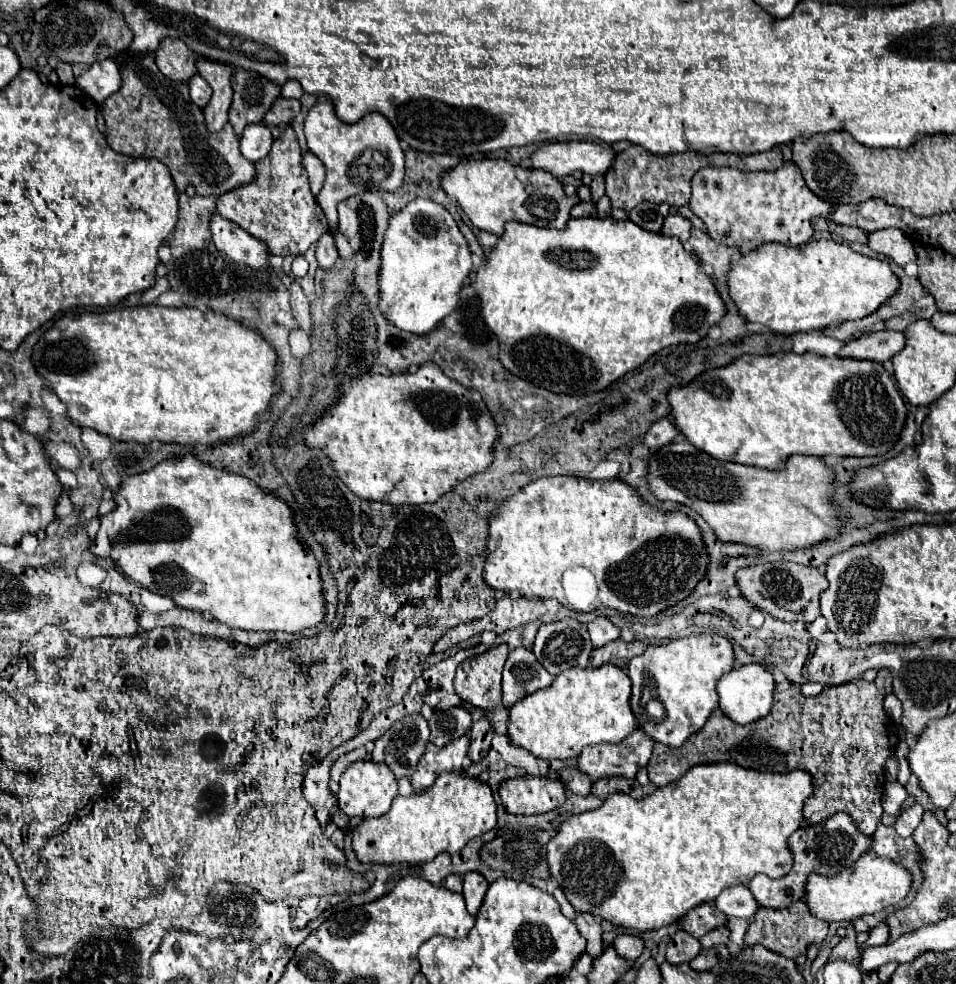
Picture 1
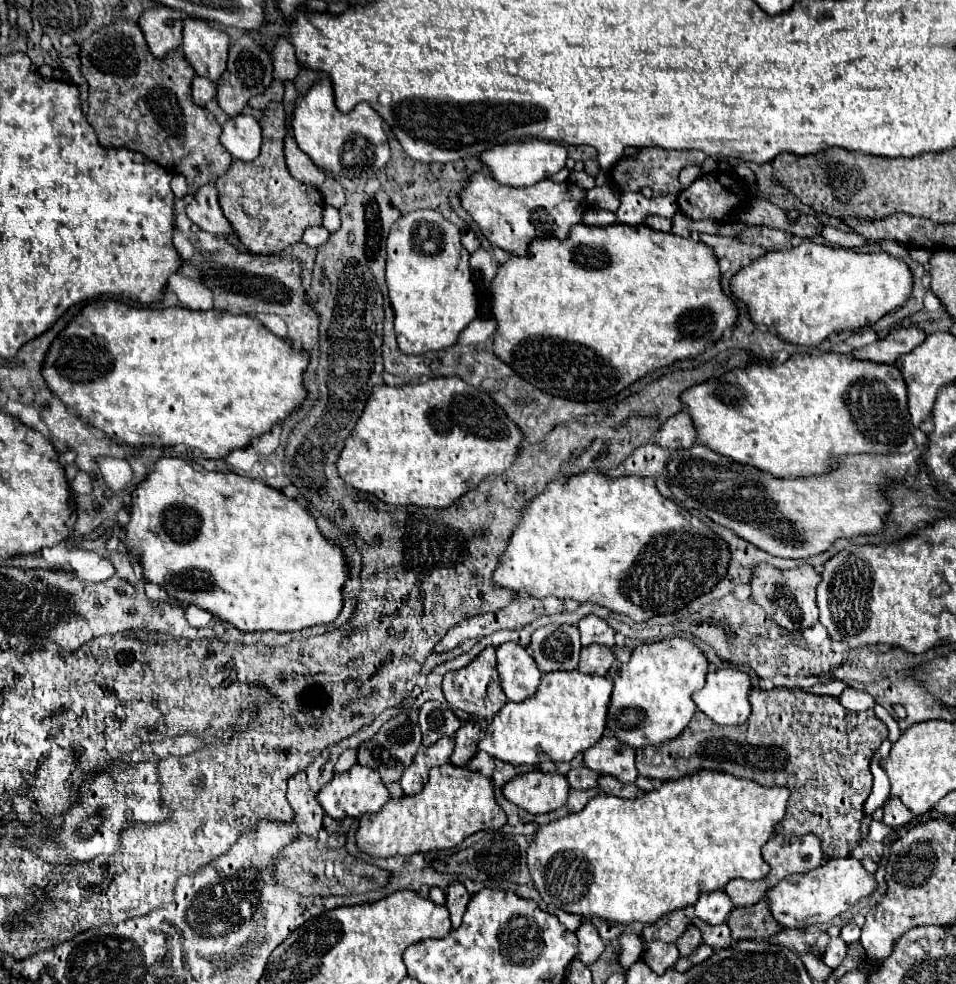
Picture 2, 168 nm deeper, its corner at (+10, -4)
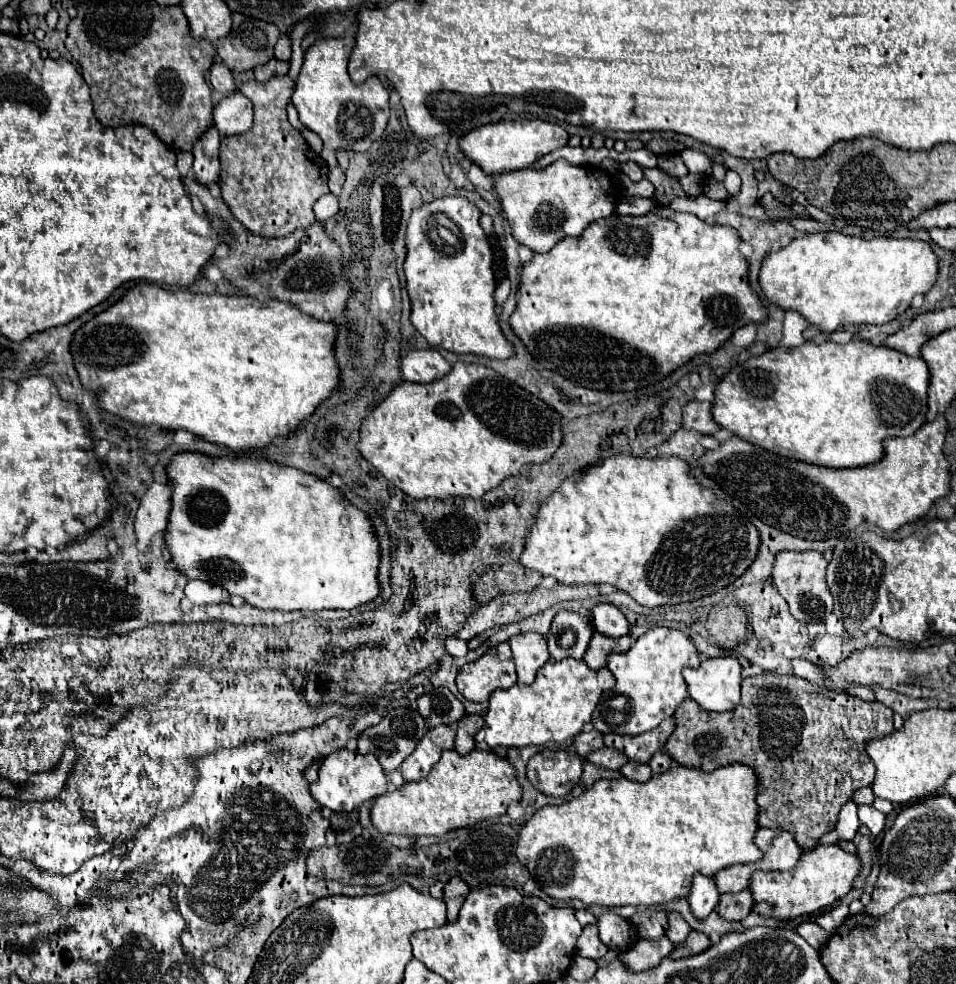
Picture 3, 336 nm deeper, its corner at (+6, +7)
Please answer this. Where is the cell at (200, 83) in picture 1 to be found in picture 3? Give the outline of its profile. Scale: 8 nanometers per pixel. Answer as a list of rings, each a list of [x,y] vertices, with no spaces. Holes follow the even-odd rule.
[[[214,61],[210,67],[210,83],[220,93],[230,93],[236,89],[236,81],[234,81],[232,71],[220,61]]]

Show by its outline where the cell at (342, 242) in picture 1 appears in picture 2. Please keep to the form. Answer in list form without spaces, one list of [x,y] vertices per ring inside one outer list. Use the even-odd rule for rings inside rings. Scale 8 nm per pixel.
[[[326,206],[324,208],[324,226],[334,232],[340,228],[340,216],[338,216],[338,210],[332,208],[332,206]]]

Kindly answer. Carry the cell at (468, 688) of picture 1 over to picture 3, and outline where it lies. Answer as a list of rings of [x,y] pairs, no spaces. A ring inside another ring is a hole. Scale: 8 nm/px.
[[[508,643],[490,647],[478,661],[466,663],[456,675],[458,691],[482,707],[488,705],[492,691],[510,689],[516,683],[516,669]]]

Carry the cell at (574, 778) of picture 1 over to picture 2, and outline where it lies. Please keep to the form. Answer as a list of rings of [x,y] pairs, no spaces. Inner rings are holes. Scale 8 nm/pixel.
[[[578,766],[578,768],[572,768],[566,778],[570,782],[572,788],[576,790],[586,790],[586,788],[594,788],[598,784],[598,776],[600,772],[594,772],[594,770],[588,770],[586,766]]]

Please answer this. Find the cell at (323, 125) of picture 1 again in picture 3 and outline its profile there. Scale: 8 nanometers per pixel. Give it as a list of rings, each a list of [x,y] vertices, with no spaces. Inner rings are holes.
[[[318,39],[304,55],[304,65],[298,77],[292,103],[298,109],[300,123],[316,133],[324,149],[320,157],[328,167],[336,167],[336,149],[348,149],[354,153],[364,153],[378,141],[388,127],[388,91],[378,77],[370,77],[362,85],[352,83],[348,75],[348,57],[354,47],[354,39]]]

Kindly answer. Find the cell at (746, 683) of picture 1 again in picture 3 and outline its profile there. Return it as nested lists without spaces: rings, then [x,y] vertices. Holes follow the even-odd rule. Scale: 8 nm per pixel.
[[[734,657],[704,659],[698,669],[684,669],[690,697],[706,711],[732,711],[740,699],[742,665]]]

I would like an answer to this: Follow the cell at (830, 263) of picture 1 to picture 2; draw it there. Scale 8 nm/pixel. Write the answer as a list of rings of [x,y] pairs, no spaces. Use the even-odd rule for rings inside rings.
[[[810,240],[788,250],[768,252],[766,256],[744,266],[732,278],[732,292],[748,306],[754,324],[764,324],[786,342],[806,348],[822,344],[830,334],[846,330],[854,332],[878,322],[882,316],[898,310],[910,298],[912,286],[912,272],[900,258],[894,258],[886,252],[856,252],[848,248],[816,244]]]

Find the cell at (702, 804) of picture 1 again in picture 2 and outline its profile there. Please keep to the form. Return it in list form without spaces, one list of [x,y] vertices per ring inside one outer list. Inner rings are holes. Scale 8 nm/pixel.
[[[700,770],[698,774],[692,774],[690,778],[680,778],[680,780],[668,780],[660,788],[652,792],[642,792],[634,800],[626,798],[616,798],[608,794],[598,794],[592,798],[580,812],[572,812],[560,820],[552,820],[544,826],[540,826],[526,850],[526,862],[530,876],[534,880],[536,890],[540,892],[542,900],[546,904],[552,904],[564,912],[578,914],[578,916],[598,916],[602,920],[614,922],[614,924],[630,924],[630,922],[642,922],[650,924],[662,918],[668,912],[692,906],[698,900],[698,894],[702,890],[722,890],[730,880],[734,878],[746,878],[746,880],[760,880],[764,878],[770,868],[762,860],[762,846],[768,842],[768,838],[774,832],[774,824],[784,818],[786,812],[786,802],[788,802],[788,790],[786,788],[766,788],[756,782],[750,782],[746,778],[734,778],[730,774],[718,774],[710,770]]]

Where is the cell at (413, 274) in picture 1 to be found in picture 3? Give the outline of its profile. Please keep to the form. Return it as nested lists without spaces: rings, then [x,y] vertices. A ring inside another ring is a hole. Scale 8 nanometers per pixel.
[[[440,197],[414,209],[406,227],[406,259],[404,275],[406,289],[412,303],[410,321],[430,347],[444,347],[454,353],[474,353],[492,359],[506,359],[512,355],[512,345],[504,339],[498,317],[494,315],[494,271],[488,237],[480,223],[480,209],[464,197]]]

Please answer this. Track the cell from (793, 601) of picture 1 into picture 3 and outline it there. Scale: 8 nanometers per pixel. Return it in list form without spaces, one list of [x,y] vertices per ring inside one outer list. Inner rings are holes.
[[[782,551],[776,555],[772,575],[770,575],[772,585],[788,603],[794,619],[802,623],[810,623],[810,621],[822,621],[826,619],[826,615],[832,613],[832,597],[826,587],[826,567],[828,561],[818,551],[802,551],[802,553]]]

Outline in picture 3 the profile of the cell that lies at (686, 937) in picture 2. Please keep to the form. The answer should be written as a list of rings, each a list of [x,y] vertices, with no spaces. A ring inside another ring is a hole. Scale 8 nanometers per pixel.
[[[678,911],[668,913],[668,921],[670,921],[670,929],[666,931],[668,939],[670,939],[674,945],[684,943],[684,941],[686,941],[686,935],[692,931],[692,927],[682,919],[682,915],[678,915]]]

